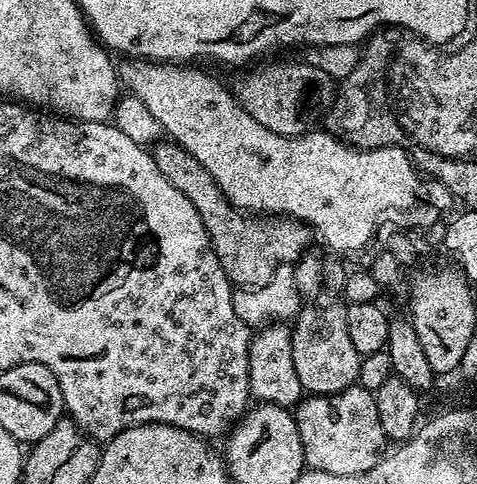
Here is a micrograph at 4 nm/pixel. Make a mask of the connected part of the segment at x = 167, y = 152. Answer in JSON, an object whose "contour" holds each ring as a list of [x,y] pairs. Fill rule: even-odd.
{"contour":[[[168,142],[165,148],[157,147],[154,155],[156,165],[170,178],[198,210],[206,226],[206,234],[222,262],[222,270],[233,285],[244,290],[259,290],[273,283],[281,266],[291,265],[300,260],[309,251],[314,240],[314,232],[307,224],[294,220],[290,216],[270,216],[261,218],[256,214],[245,214],[235,208],[222,194],[207,170],[187,150],[175,142]],[[280,264],[280,265],[279,265]]]}

